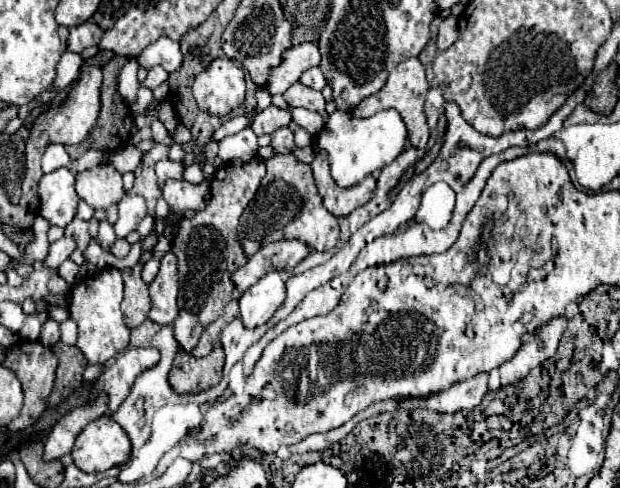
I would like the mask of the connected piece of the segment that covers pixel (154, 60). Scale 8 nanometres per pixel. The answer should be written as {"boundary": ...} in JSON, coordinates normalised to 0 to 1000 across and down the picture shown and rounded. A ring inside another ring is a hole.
{"boundary":[[[268,76],[248,84],[245,92],[239,92],[232,105],[232,137],[242,141],[248,133],[258,133],[265,137],[271,150],[281,150],[290,129],[294,129],[294,105],[290,105],[290,92],[284,84],[274,84]]]}

